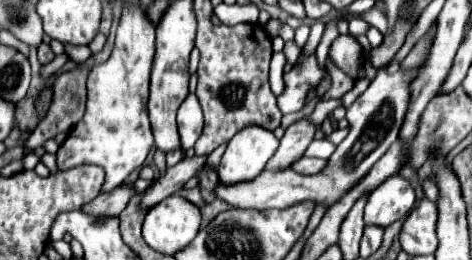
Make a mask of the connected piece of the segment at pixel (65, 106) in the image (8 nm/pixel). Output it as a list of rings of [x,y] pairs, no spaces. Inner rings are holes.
[[[77,68],[65,74],[59,74],[53,84],[53,100],[47,110],[47,116],[37,124],[33,134],[27,138],[23,148],[39,148],[45,140],[55,138],[61,132],[69,132],[85,114],[87,102],[87,80],[89,70]]]

